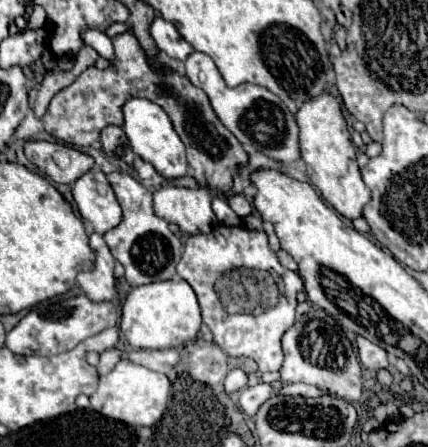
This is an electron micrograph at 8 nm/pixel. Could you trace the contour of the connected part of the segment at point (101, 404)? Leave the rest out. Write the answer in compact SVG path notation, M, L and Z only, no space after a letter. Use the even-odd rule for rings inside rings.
M122 360L118 362L118 366L114 366L112 372L100 376L100 384L96 392L90 396L90 404L96 412L126 422L130 426L154 426L166 410L168 396L170 380L166 374L158 374L130 360Z

